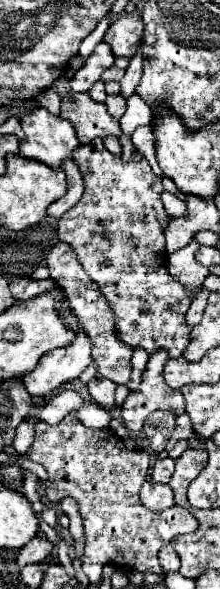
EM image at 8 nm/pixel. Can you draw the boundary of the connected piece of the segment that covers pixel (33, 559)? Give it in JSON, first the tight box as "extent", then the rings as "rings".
{"extent":[18,538,54,566],"rings":[[[32,538],[18,554],[18,566],[26,566],[26,564],[40,564],[44,562],[46,556],[50,556],[54,544],[48,538]]]}

